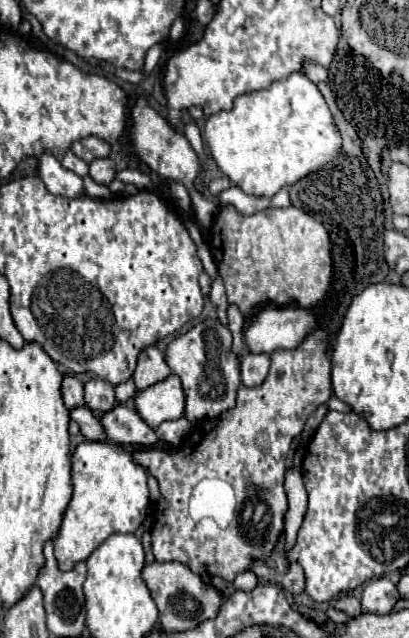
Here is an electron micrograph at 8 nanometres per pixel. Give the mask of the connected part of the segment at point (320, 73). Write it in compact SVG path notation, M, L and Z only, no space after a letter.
M306 60L306 64L304 64L304 74L306 74L312 82L316 82L316 84L328 80L328 72L326 72L326 68L316 66L314 62L308 62L308 60Z

